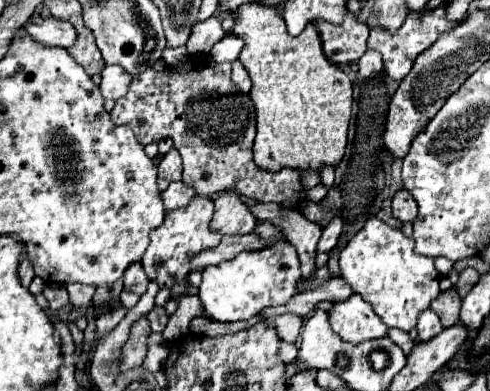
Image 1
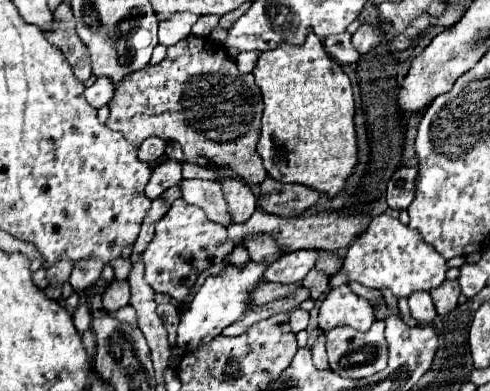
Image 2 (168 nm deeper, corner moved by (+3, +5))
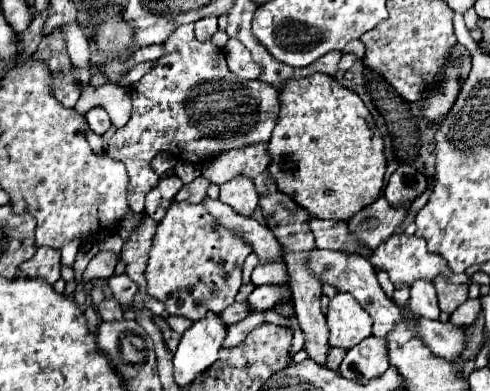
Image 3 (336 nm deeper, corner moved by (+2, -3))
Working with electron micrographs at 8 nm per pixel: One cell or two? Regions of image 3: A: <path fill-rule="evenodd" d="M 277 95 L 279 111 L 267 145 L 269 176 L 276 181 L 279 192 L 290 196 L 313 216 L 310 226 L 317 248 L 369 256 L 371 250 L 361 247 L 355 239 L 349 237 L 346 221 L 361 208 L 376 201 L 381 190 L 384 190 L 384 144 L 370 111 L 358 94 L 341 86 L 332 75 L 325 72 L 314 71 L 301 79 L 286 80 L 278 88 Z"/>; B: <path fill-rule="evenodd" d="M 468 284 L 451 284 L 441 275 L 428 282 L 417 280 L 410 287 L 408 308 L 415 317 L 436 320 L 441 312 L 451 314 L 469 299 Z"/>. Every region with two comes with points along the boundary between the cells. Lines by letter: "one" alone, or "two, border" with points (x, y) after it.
A: two, border (313, 217), (329, 219), (345, 221)
B: two, border (433, 282), (438, 308), (441, 311)

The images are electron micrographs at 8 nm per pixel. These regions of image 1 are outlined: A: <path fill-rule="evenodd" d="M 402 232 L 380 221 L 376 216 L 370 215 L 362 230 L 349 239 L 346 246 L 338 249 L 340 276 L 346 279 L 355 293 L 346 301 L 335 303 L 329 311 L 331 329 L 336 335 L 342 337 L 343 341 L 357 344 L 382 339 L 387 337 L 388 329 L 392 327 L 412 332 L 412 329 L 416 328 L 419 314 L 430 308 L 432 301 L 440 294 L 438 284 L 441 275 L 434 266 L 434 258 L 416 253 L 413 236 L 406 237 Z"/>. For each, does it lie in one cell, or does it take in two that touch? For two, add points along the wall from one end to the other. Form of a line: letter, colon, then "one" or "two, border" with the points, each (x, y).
A: two, border (355, 294), (357, 293), (370, 304), (375, 314), (388, 328)

